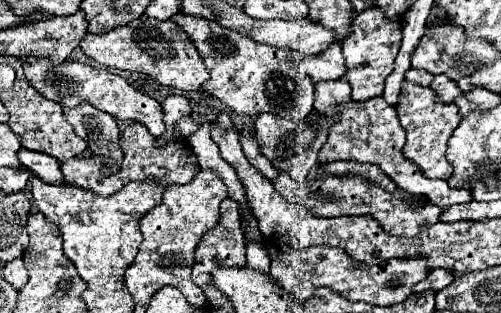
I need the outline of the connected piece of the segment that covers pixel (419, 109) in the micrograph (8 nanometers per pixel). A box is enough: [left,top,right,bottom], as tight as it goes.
[397,81,463,179]

